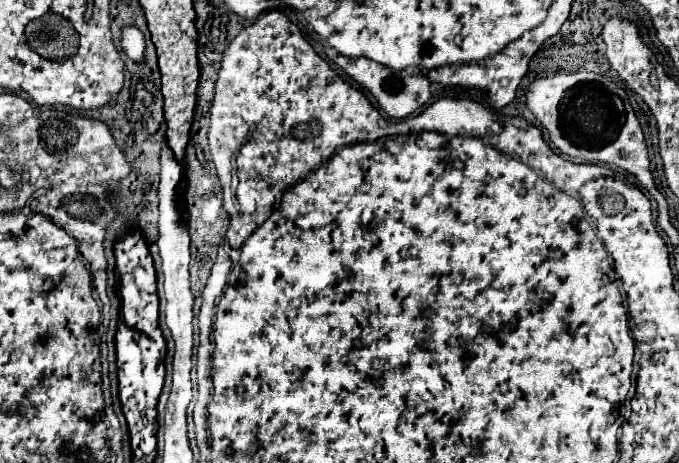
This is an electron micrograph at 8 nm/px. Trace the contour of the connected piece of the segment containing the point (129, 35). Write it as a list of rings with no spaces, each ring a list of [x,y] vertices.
[[[134,25],[122,27],[122,49],[134,63],[144,63],[146,43],[144,43],[144,35],[138,27],[134,27]]]

